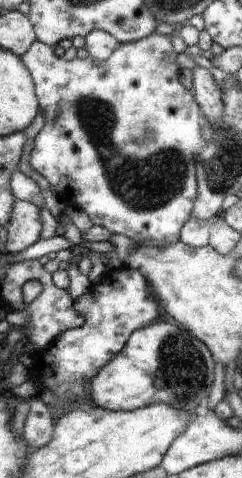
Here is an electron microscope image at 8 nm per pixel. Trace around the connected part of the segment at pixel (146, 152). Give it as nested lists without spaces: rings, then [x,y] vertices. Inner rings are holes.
[[[152,33],[143,39],[119,43],[111,58],[99,61],[92,57],[71,61],[57,57],[55,47],[40,42],[38,38],[31,44],[31,48],[22,56],[23,63],[32,68],[32,76],[36,76],[35,92],[40,92],[40,106],[45,113],[45,123],[36,135],[34,147],[30,153],[28,164],[36,174],[48,180],[50,188],[63,197],[66,204],[84,211],[92,219],[94,225],[109,230],[112,234],[127,236],[136,245],[155,244],[167,245],[178,242],[182,236],[182,228],[190,219],[197,195],[196,156],[206,144],[202,131],[202,109],[195,96],[182,83],[176,82],[176,54],[172,50],[170,38],[160,33]]]

